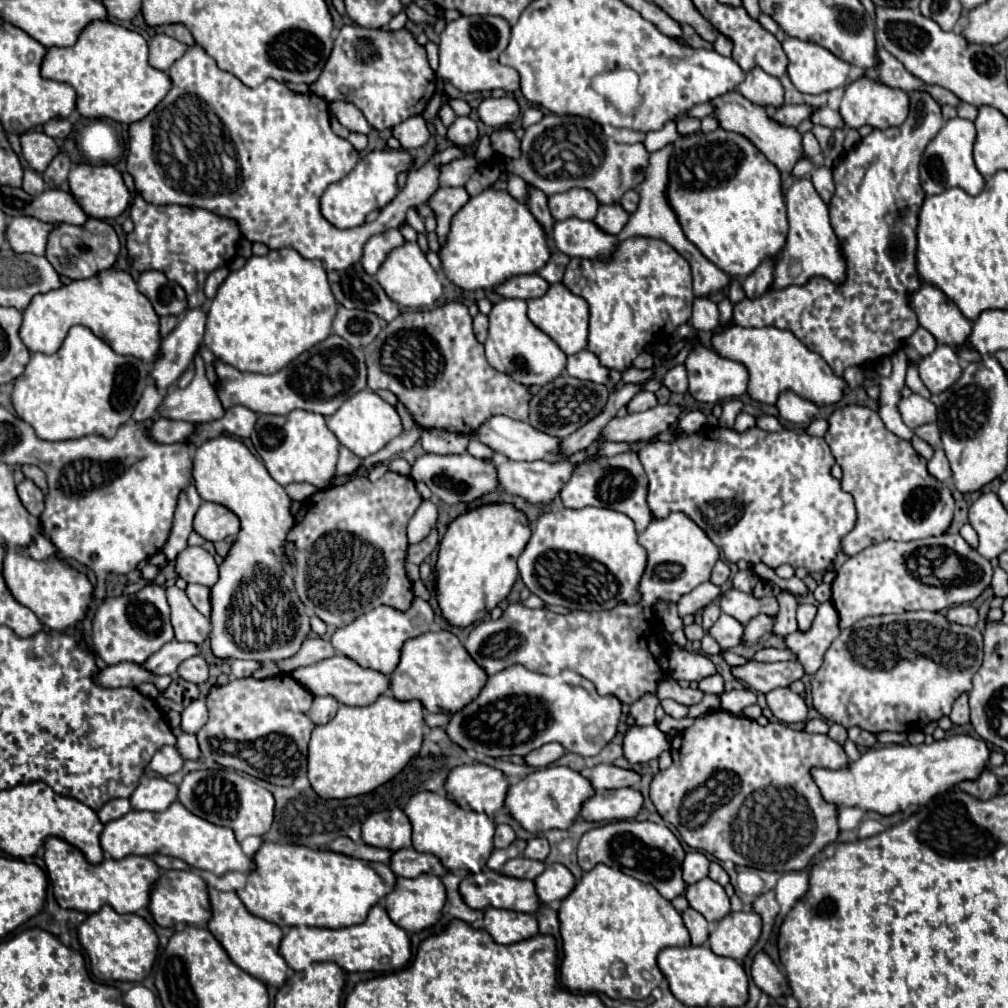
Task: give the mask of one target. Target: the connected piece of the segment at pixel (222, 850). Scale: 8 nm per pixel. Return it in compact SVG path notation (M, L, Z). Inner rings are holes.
M179 801L161 813L151 811L129 811L121 819L115 819L105 825L101 835L101 847L107 857L123 859L127 855L169 855L183 859L189 867L211 871L223 875L229 871L249 873L253 861L243 853L241 845L235 839L235 833L227 827L213 825L191 811L187 811Z

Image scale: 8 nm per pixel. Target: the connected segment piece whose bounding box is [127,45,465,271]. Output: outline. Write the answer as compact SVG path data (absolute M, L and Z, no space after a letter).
M191 45L185 55L169 69L173 87L167 97L143 119L129 125L127 171L135 179L137 193L155 205L187 205L203 207L215 215L233 219L243 237L251 243L265 243L269 249L295 249L305 259L319 259L325 271L341 271L361 261L363 245L369 237L387 229L401 227L409 207L425 203L437 189L439 165L465 157L457 147L449 147L431 157L423 167L411 171L405 189L379 213L373 223L353 229L335 229L319 209L323 191L343 179L359 161L359 153L347 139L333 133L329 125L329 105L315 93L297 95L285 83L267 79L251 89L237 77L221 71L203 47Z

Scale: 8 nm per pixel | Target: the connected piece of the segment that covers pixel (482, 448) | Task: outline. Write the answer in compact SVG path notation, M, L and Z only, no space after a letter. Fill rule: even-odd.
M471 439L471 441L469 441L467 453L471 453L473 457L481 457L481 459L487 459L487 457L493 457L493 455L495 455L495 453L493 453L493 451L491 451L487 445L479 443L477 439Z

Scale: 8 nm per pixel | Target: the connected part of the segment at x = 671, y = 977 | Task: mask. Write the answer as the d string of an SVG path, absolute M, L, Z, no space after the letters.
M707 945L667 947L657 957L659 969L669 981L671 993L685 1005L697 1007L741 1007L749 999L749 979L745 969L729 957L715 955Z

